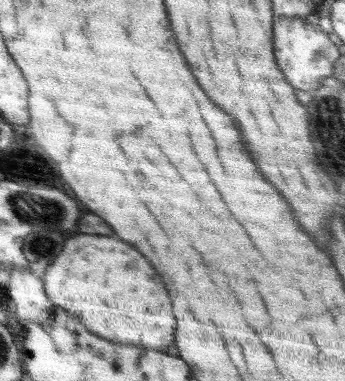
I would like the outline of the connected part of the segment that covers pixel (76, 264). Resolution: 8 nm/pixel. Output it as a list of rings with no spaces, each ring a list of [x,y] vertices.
[[[118,237],[68,239],[41,280],[50,301],[72,313],[94,335],[158,351],[166,351],[174,341],[176,321],[162,279],[136,249]]]

